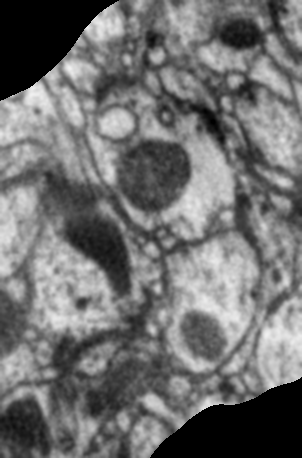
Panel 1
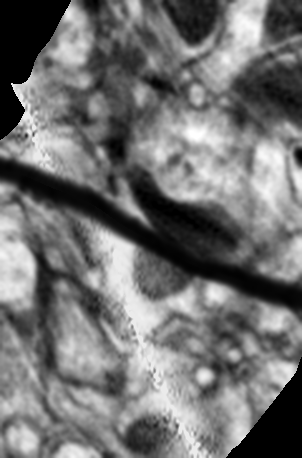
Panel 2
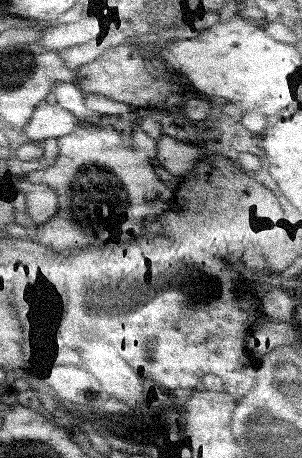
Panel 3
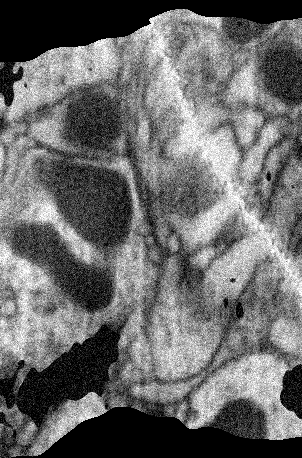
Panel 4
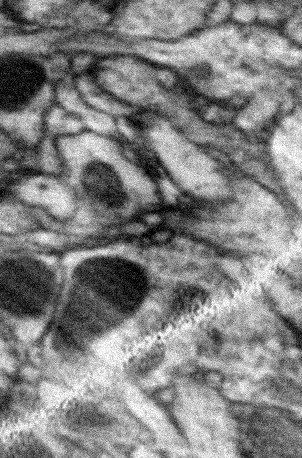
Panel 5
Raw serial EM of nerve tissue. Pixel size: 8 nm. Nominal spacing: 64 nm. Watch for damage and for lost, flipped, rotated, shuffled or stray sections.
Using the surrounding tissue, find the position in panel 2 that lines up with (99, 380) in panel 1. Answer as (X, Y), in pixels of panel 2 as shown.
(138, 81)

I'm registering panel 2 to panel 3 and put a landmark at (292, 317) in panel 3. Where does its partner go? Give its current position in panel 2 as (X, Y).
(97, 85)

